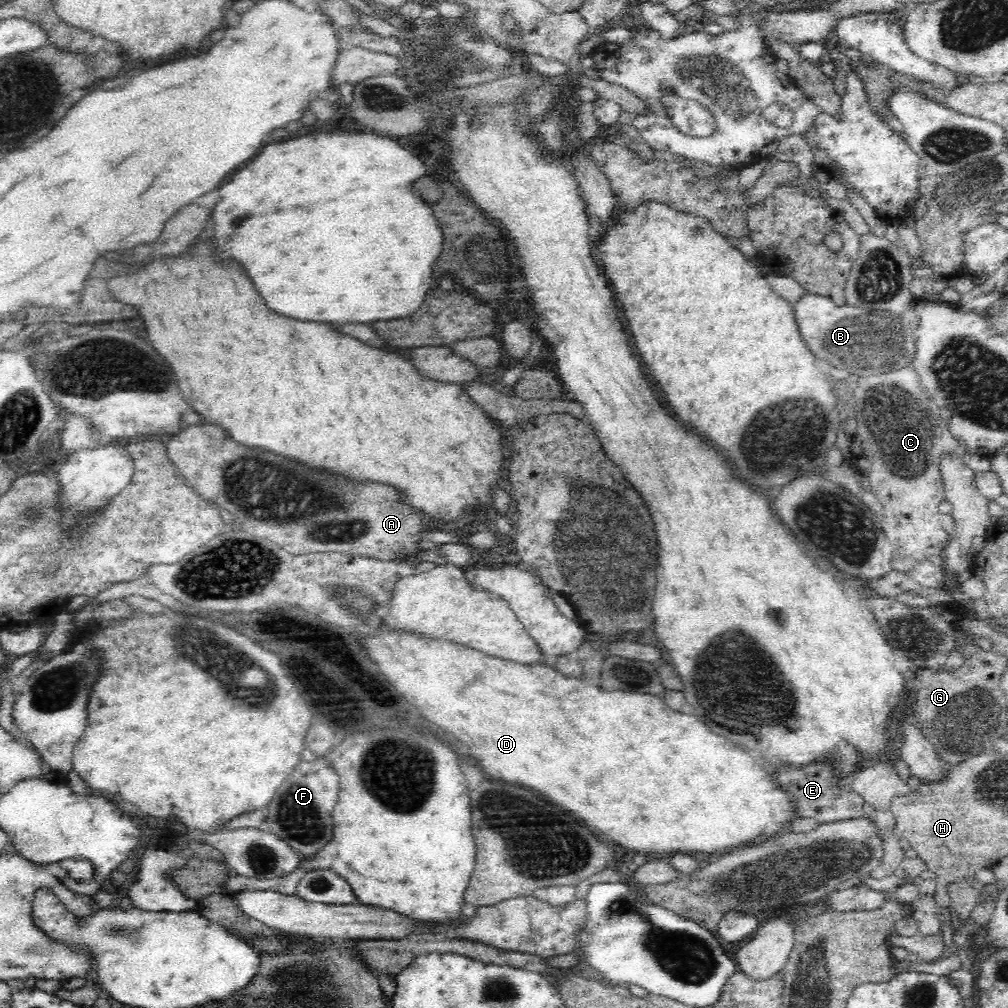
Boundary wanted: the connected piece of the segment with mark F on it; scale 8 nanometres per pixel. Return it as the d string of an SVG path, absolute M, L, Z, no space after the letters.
M316 757L312 762L301 760L289 772L288 776L281 782L281 785L273 794L272 800L265 808L265 819L259 829L270 831L288 843L303 858L313 857L332 838L332 814L333 806L337 803L340 794L340 775L336 769L324 758Z

